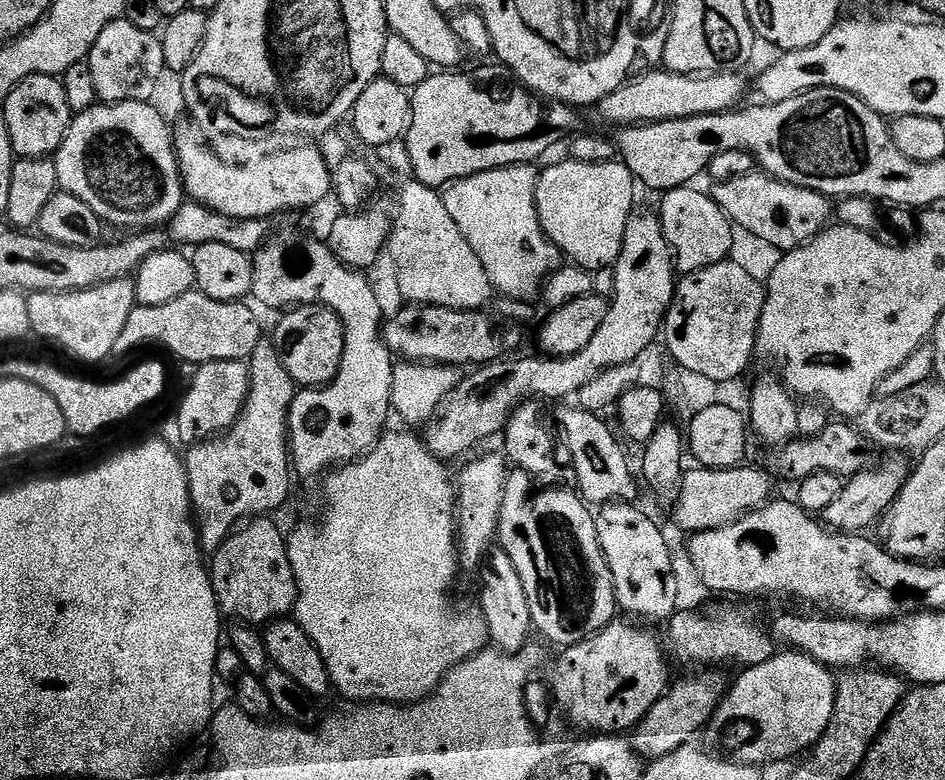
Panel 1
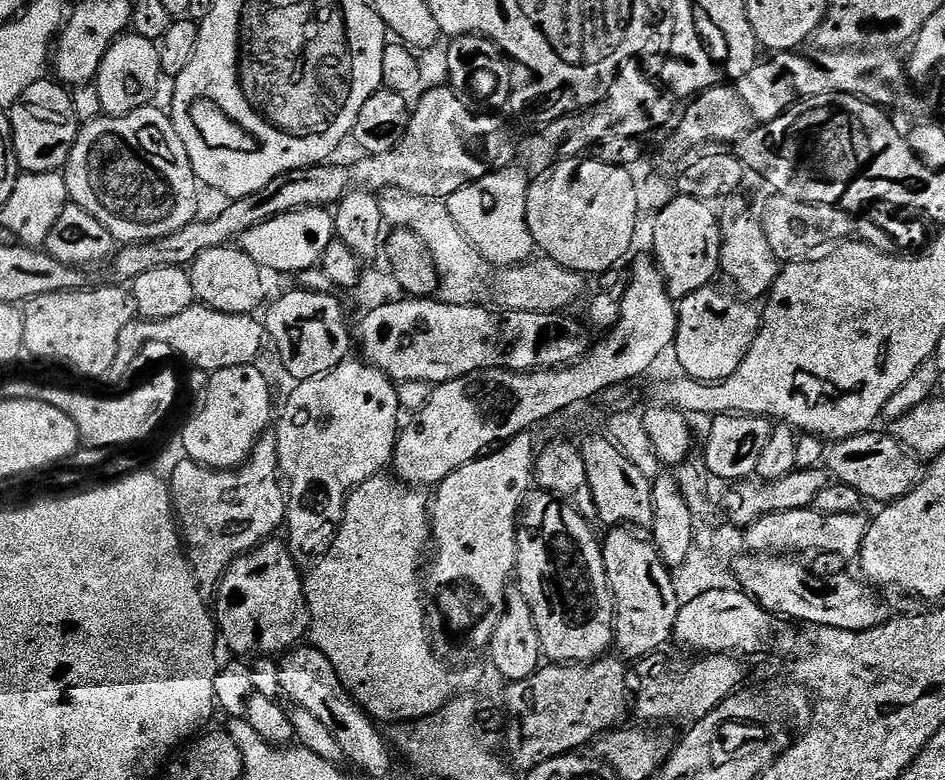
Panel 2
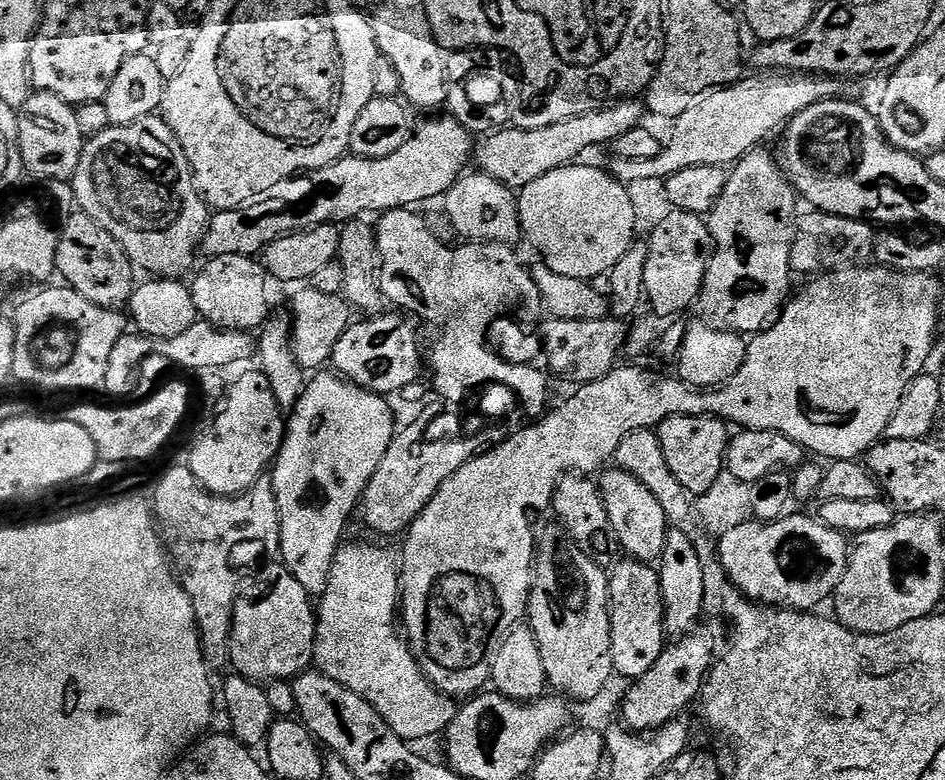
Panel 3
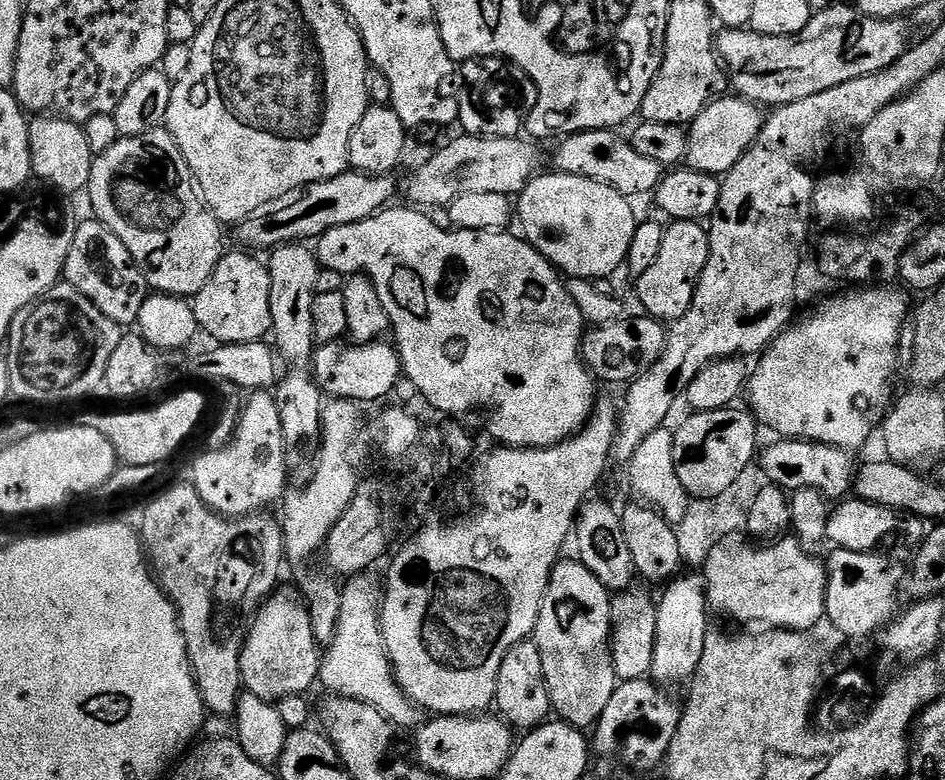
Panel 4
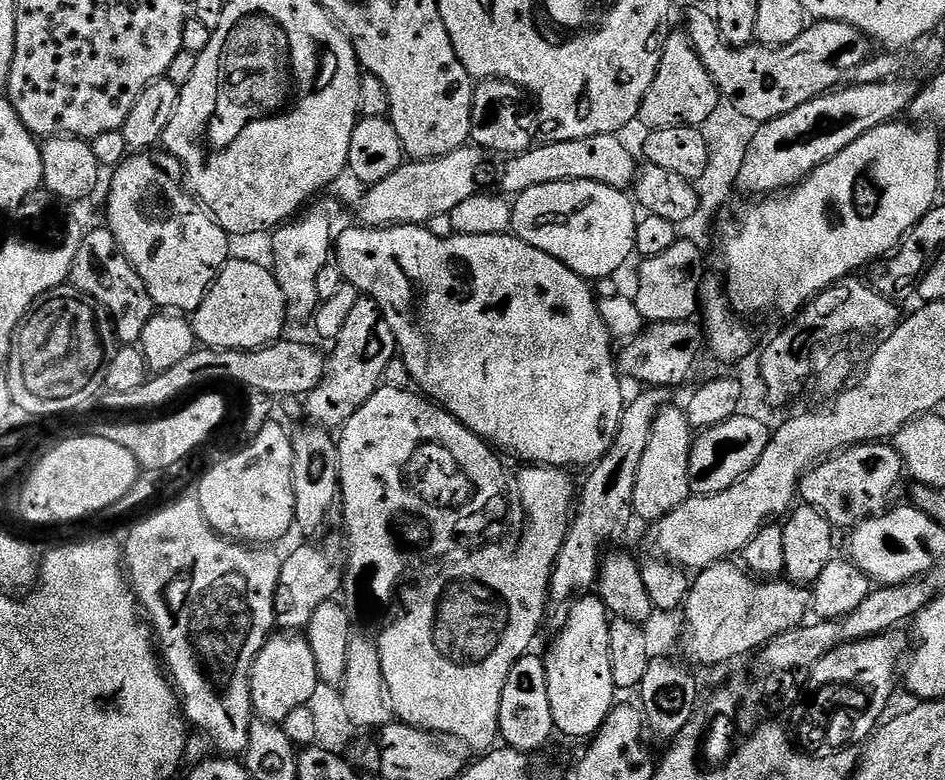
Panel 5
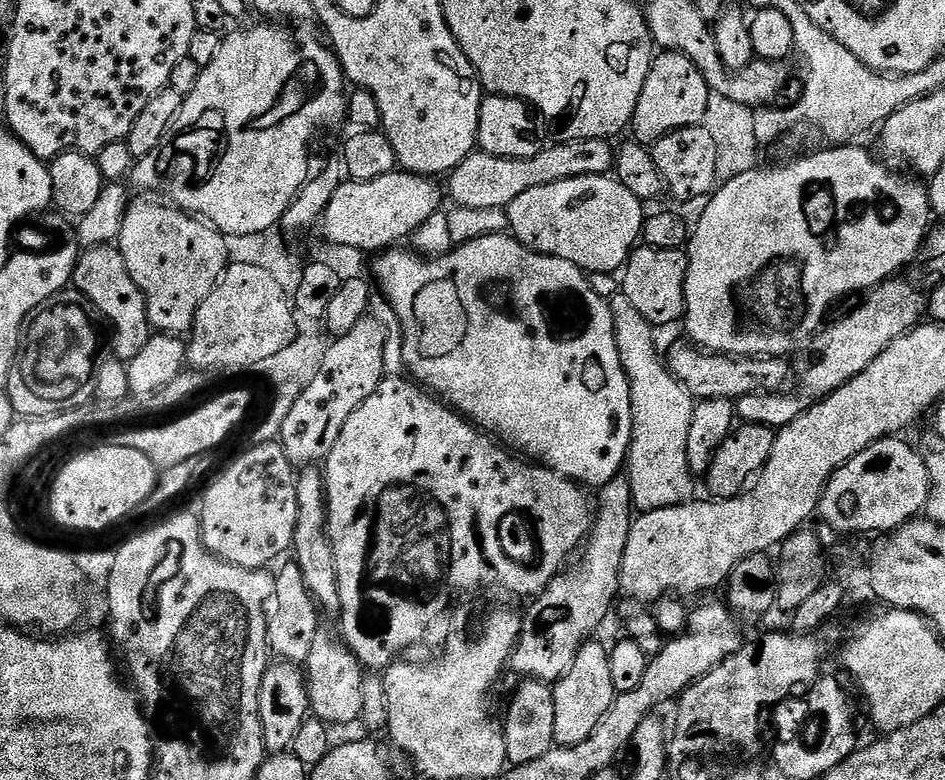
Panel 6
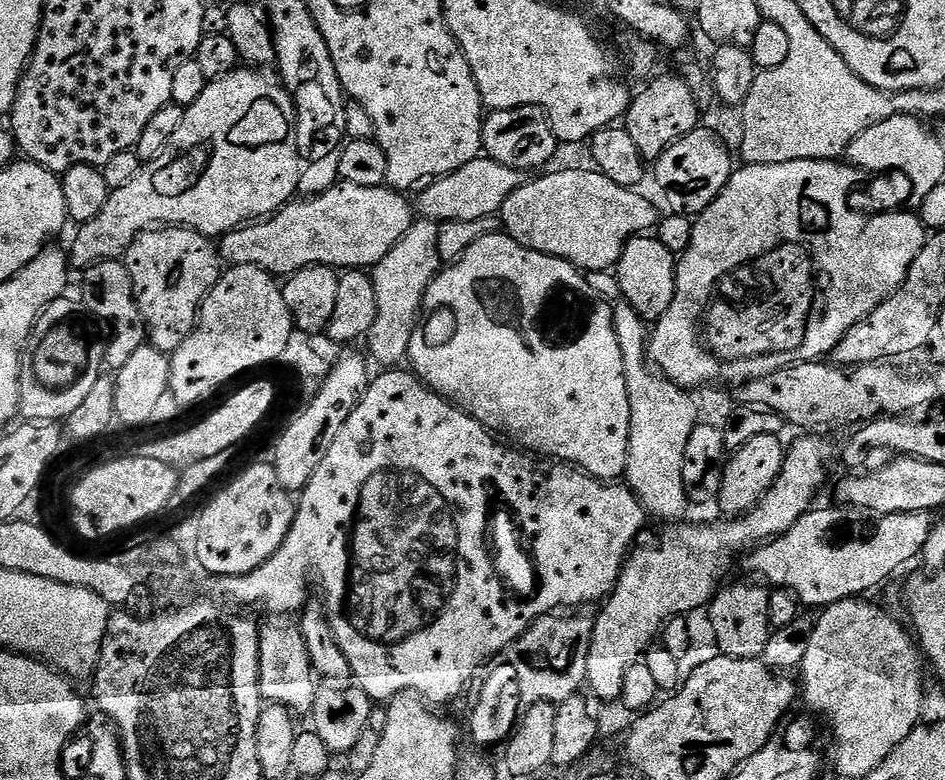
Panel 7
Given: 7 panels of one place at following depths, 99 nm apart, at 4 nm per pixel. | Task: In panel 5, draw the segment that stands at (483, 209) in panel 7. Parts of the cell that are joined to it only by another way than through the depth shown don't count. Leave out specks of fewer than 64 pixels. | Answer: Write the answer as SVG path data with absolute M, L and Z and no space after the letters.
M613 134L578 138L566 142L554 142L549 139L545 144L537 143L528 151L517 152L509 159L512 161L505 166L504 173L500 176L499 191L515 198L534 186L567 180L585 180L621 190L631 189L636 179L638 163L636 164L635 158L624 149L620 139L619 135Z

